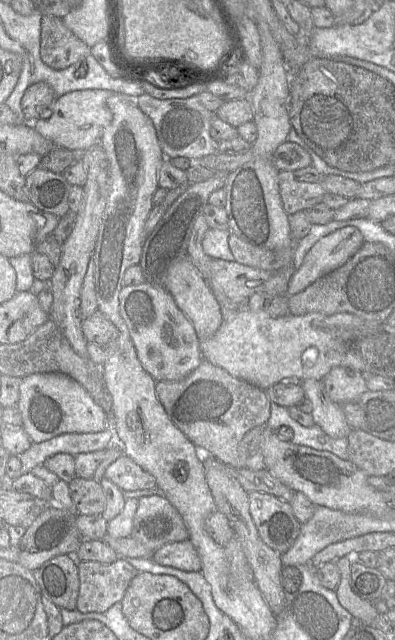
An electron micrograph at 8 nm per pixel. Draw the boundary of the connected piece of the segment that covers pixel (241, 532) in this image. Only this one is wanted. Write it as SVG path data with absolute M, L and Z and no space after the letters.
M204 455L203 466L206 481L212 493L216 508L228 518L253 572L256 585L271 611L277 616L283 609L285 595L280 582L283 567L281 554L267 546L261 539L250 515L248 493L234 477L226 472L226 464L213 456Z

